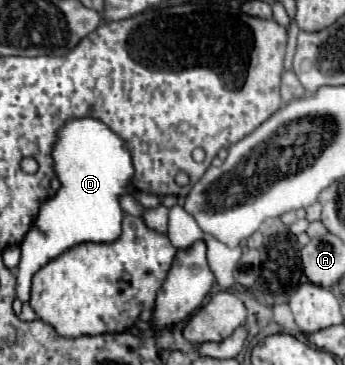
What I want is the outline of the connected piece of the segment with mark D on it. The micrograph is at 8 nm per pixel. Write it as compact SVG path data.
M91 116L69 118L57 130L51 158L53 158L53 170L61 182L61 188L51 198L41 202L39 212L33 220L33 226L29 228L29 232L25 234L25 238L19 244L21 260L17 266L17 298L21 302L29 302L31 278L49 260L57 258L59 254L63 254L69 248L83 244L83 242L115 242L123 232L123 216L125 216L119 200L125 194L135 194L135 190L131 186L133 174L135 174L131 150L127 148L125 140L117 132L113 132L105 122L101 122L97 118L91 118Z

